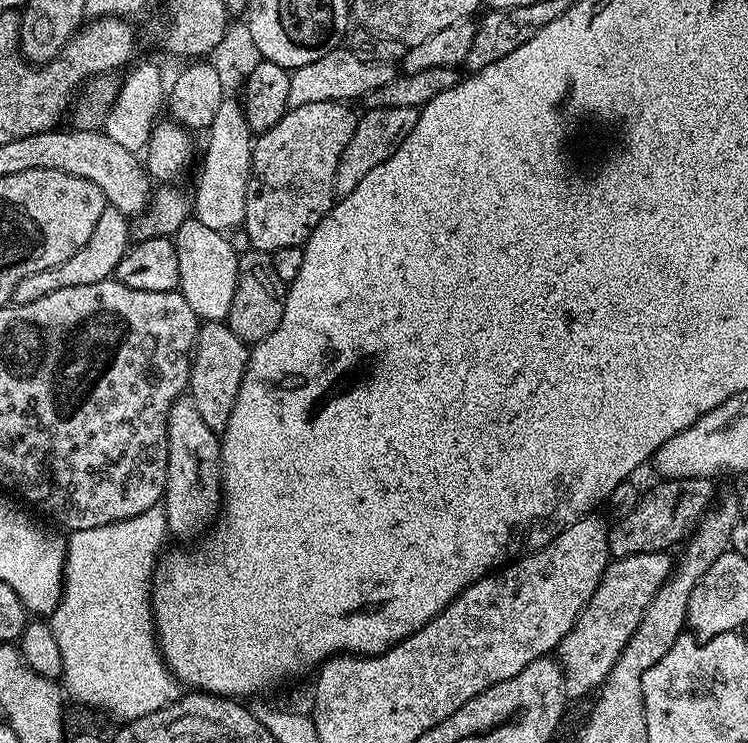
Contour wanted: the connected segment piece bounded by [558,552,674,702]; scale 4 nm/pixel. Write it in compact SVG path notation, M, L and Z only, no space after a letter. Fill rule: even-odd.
M668 552L622 556L609 563L590 598L590 602L580 612L579 618L576 619L574 626L566 634L566 638L562 638L558 649L560 669L564 671L564 685L569 701L575 702L575 700L580 700L583 696L588 695L591 697L604 683L614 666L614 662L618 662L618 654L622 654L622 650L630 642L634 630L638 630L638 622L642 622L642 614L646 614L646 608L650 606L654 594L658 594L658 590L672 575L673 567L674 560Z

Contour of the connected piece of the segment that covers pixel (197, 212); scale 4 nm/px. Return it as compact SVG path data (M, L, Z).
M225 98L222 106L218 106L218 114L214 114L214 122L206 130L208 149L204 152L204 165L200 168L200 177L196 180L196 196L194 192L194 216L202 222L202 226L210 226L210 230L218 230L225 234L231 228L239 229L246 214L246 190L248 175L252 169L252 145L254 133L248 129L244 117L244 106L239 99Z

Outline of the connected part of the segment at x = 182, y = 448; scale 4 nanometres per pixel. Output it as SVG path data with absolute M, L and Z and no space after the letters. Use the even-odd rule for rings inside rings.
M188 394L179 396L170 406L166 434L168 469L162 507L168 519L169 533L184 540L191 536L203 537L222 511L220 436L202 422L202 414L198 414L198 406L194 406Z

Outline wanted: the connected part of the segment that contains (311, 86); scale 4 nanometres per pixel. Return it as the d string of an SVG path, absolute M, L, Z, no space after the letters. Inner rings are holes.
M341 46L330 50L330 54L322 54L318 62L306 62L306 66L291 69L289 108L310 106L310 102L356 102L366 94L378 90L378 86L386 86L386 82L396 79L397 65L375 64L369 60L358 58L347 47Z

